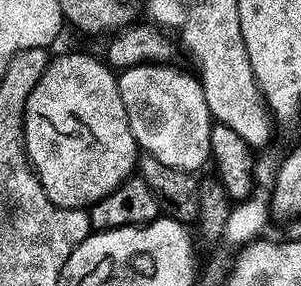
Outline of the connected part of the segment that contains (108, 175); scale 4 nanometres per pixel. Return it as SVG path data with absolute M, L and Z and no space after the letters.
M59 54L56 58L54 55L48 61L41 80L27 97L27 103L23 109L23 145L27 147L27 160L31 163L32 170L38 174L39 182L43 185L43 191L47 193L49 200L53 200L53 204L64 206L70 210L89 208L94 202L101 200L109 192L113 192L113 188L120 186L125 179L132 177L141 150L129 128L129 116L125 112L125 104L121 100L116 71L112 70L102 57L94 58L91 54Z

